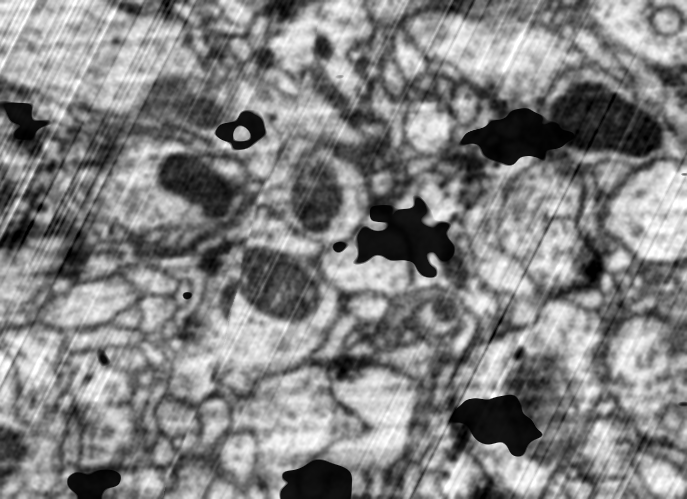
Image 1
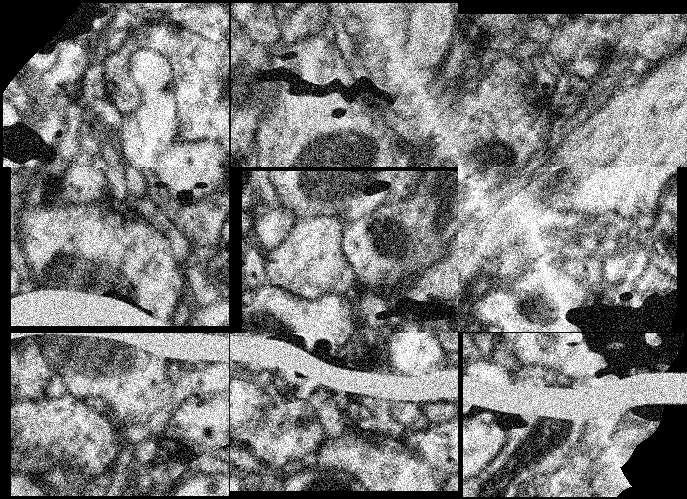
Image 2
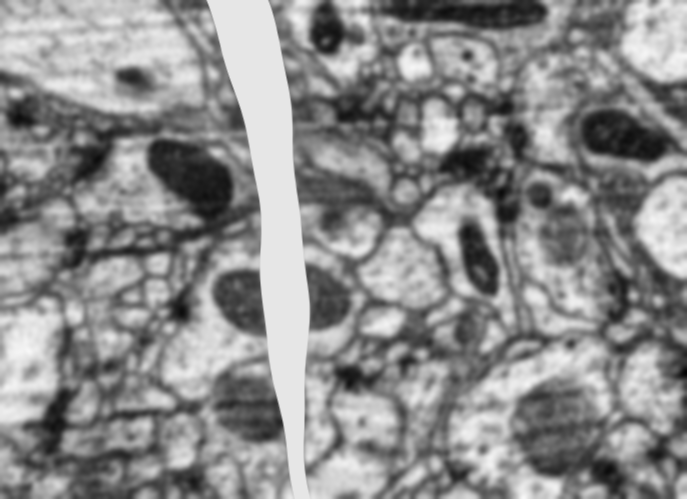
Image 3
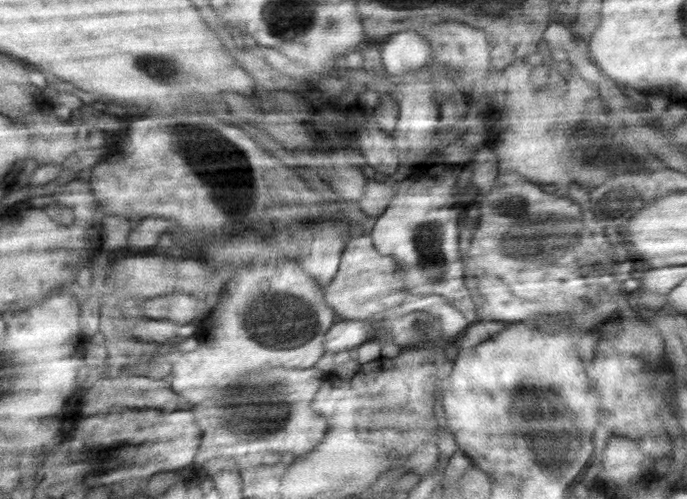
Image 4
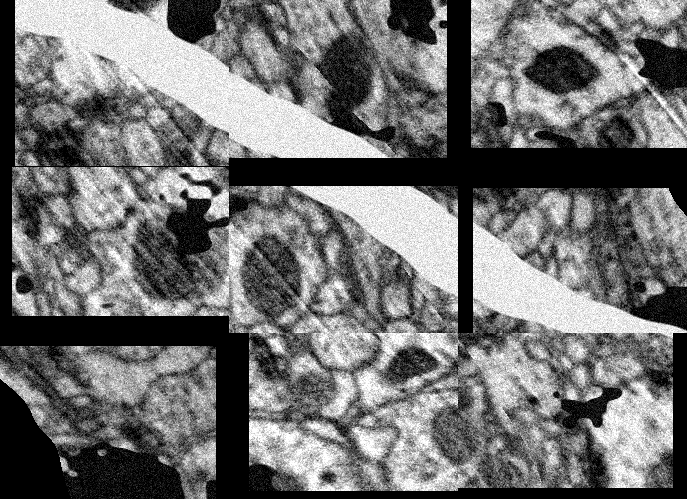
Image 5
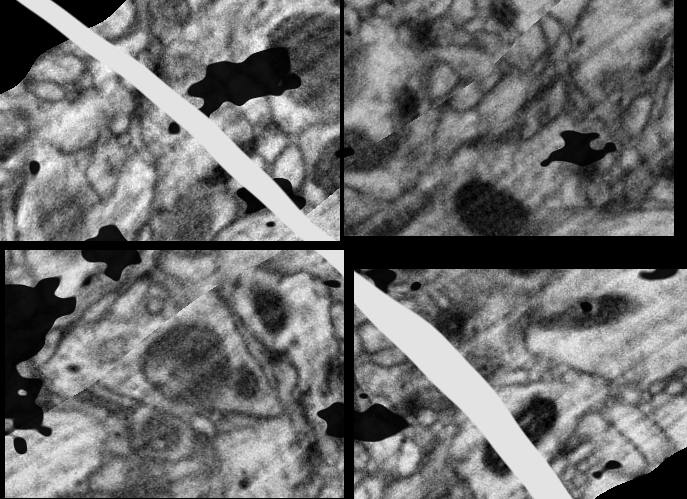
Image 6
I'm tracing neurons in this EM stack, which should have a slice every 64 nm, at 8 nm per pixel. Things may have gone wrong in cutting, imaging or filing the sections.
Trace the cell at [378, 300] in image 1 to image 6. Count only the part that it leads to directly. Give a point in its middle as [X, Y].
[289, 167]

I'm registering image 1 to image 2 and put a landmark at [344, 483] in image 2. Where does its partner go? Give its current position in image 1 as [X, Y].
[559, 114]

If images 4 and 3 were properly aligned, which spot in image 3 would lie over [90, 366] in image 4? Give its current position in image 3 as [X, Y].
[77, 365]

